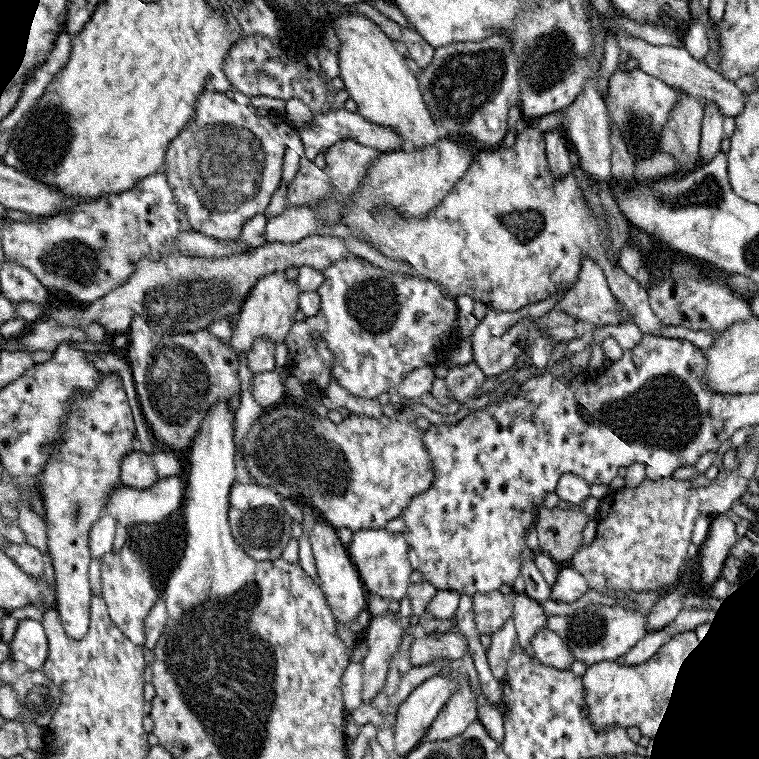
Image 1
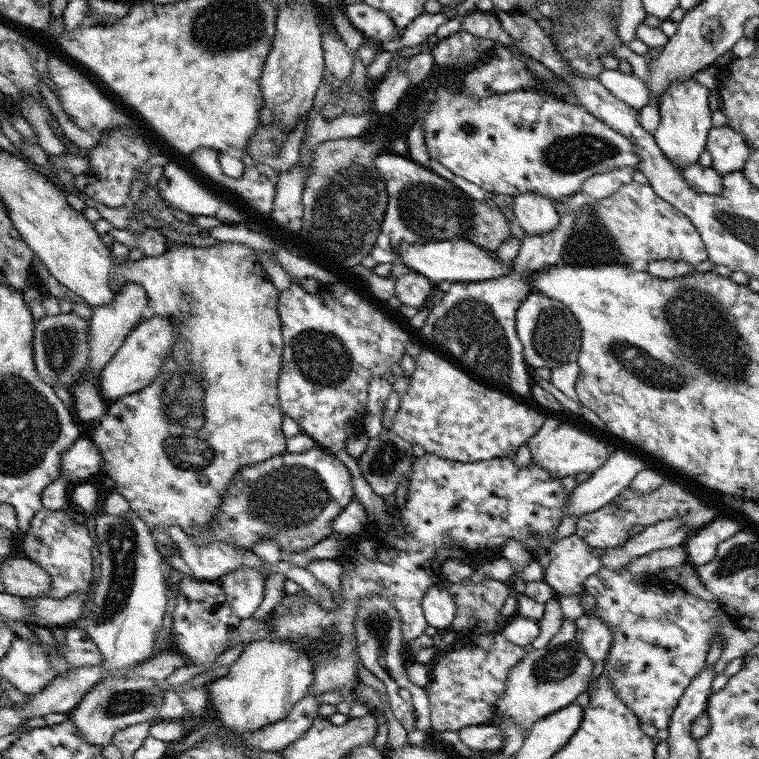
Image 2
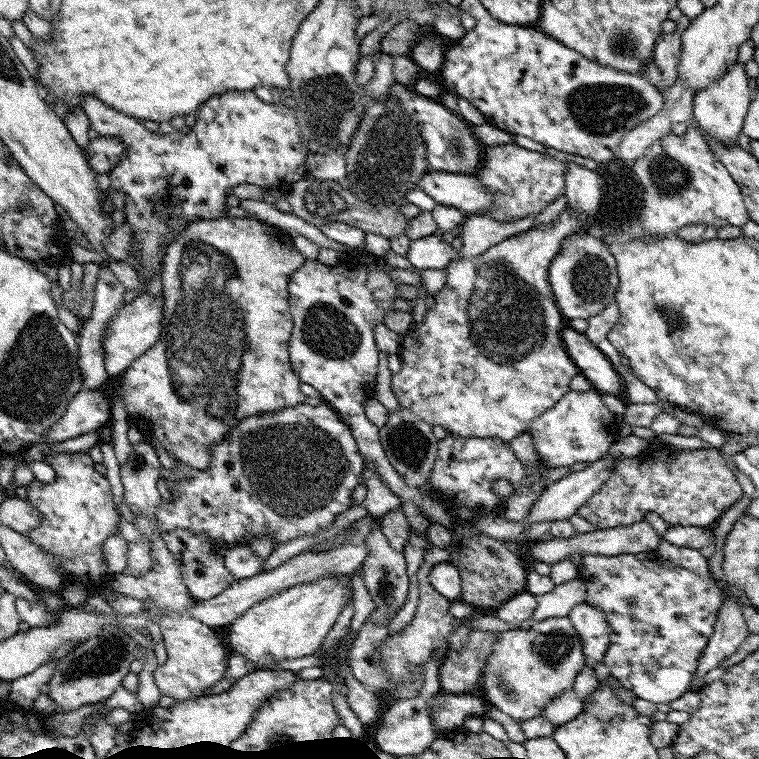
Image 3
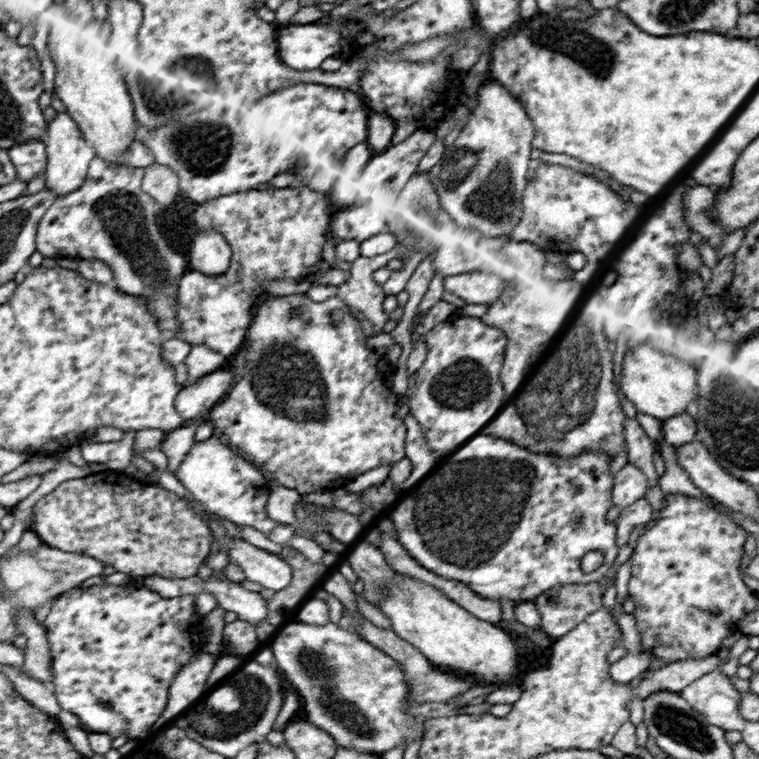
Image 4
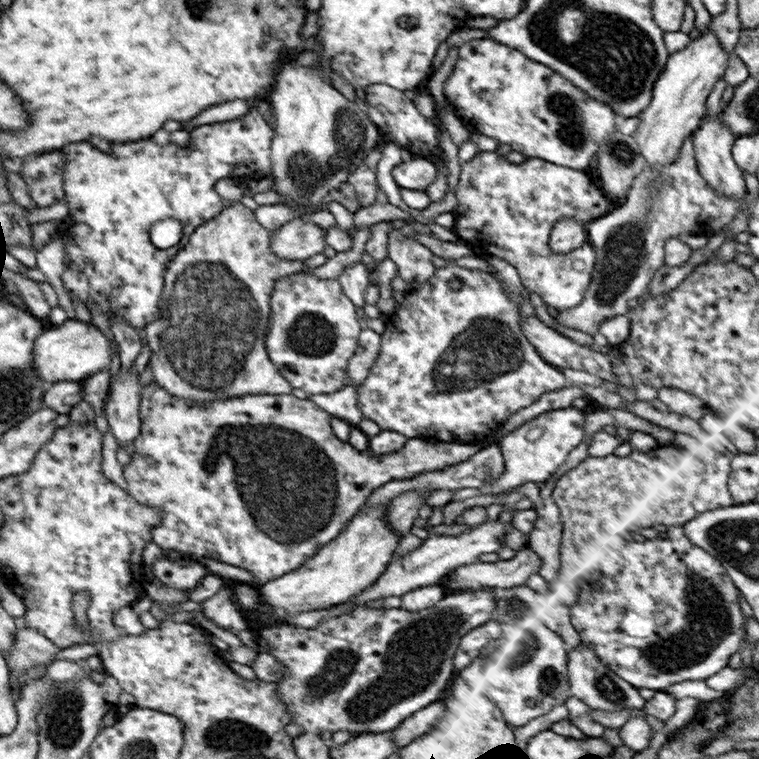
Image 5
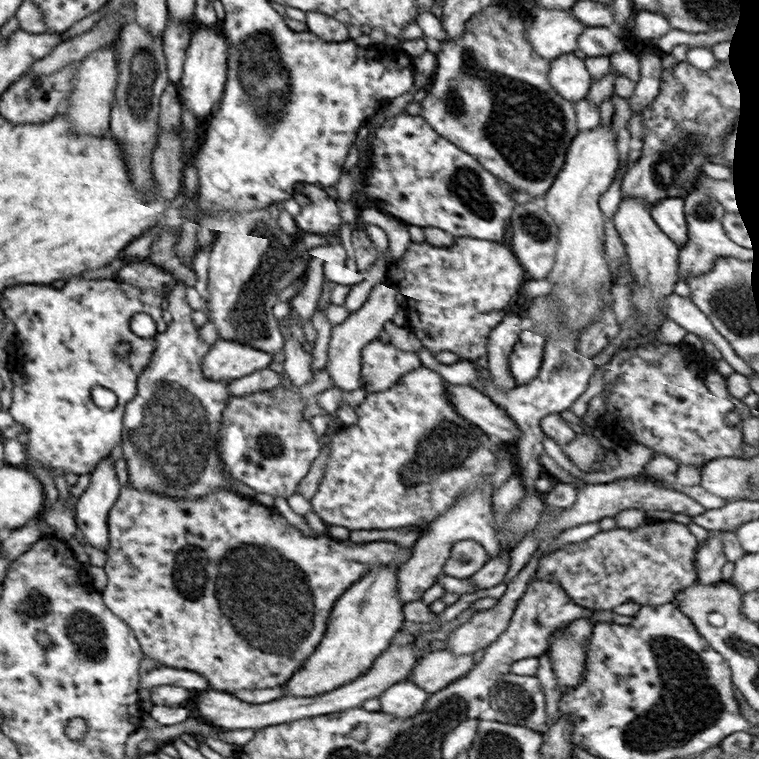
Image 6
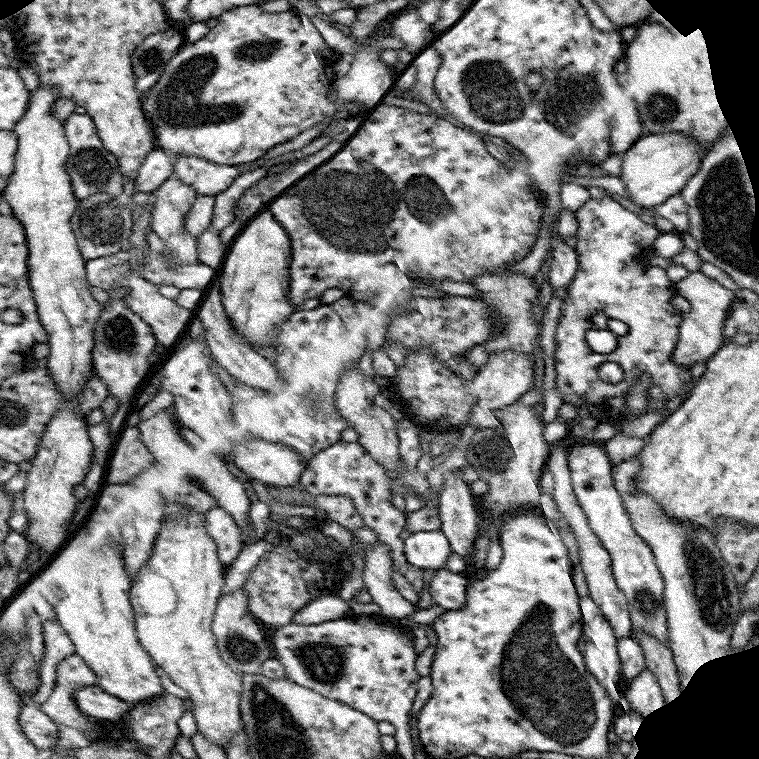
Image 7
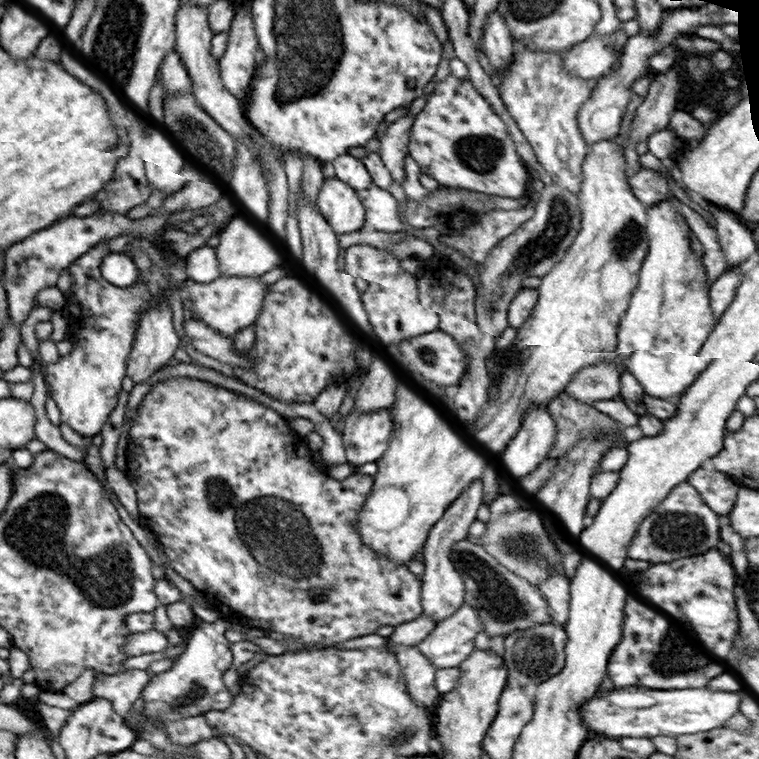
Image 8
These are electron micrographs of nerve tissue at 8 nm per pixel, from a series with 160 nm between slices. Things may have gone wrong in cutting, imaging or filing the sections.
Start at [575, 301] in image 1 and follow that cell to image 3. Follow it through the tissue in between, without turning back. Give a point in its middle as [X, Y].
[241, 560]

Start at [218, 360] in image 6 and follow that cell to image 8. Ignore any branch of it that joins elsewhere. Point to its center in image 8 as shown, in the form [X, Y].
[229, 304]

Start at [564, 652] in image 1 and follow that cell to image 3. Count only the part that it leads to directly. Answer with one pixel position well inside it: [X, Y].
[590, 623]

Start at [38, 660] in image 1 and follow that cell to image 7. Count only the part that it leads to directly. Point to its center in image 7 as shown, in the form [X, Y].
[94, 703]

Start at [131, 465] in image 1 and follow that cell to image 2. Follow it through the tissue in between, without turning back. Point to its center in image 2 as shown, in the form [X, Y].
[537, 215]

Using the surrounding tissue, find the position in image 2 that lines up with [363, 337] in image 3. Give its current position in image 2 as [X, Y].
[348, 367]

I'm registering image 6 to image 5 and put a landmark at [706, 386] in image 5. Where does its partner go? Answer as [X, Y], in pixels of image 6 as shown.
[673, 452]

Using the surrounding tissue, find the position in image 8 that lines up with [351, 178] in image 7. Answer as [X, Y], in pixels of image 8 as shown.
[272, 569]

